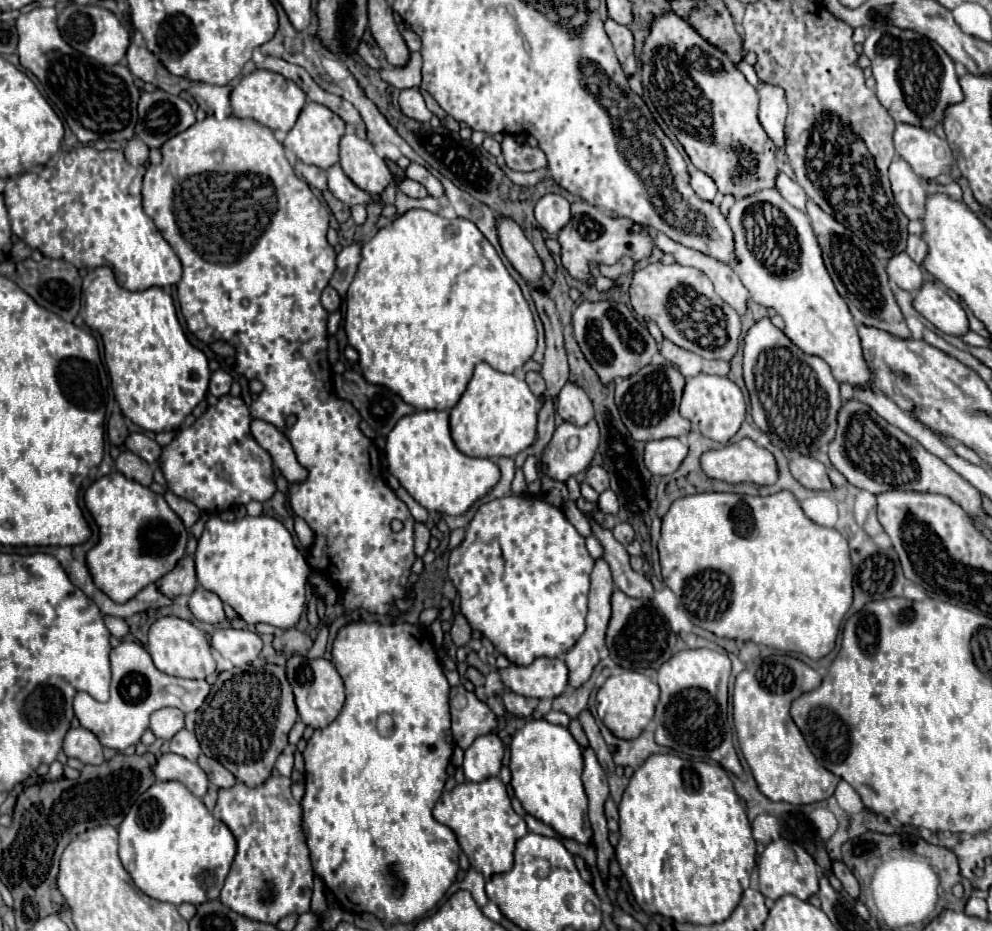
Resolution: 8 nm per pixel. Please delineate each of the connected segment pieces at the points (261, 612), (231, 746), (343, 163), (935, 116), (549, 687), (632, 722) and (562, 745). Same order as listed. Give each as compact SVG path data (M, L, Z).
M246 515L232 523L210 517L198 539L194 561L198 583L228 603L246 623L268 623L280 629L298 623L310 567L280 521L266 515Z
M254 661L246 669L222 671L198 711L196 737L206 755L218 759L238 781L248 787L262 785L274 771L276 757L288 745L288 733L298 719L286 669Z
M346 133L340 139L340 167L344 169L344 173L350 177L350 181L356 187L360 187L362 191L368 191L370 195L380 195L388 187L388 183L392 181L390 169L386 167L384 159L374 151L374 145L366 139L360 139L350 133Z
M900 27L870 29L864 41L864 55L872 63L876 95L896 123L902 121L934 129L934 125L942 123L944 109L964 99L952 59L938 43L916 31L902 31Z
M540 657L528 667L510 665L506 669L500 669L498 673L504 687L522 697L554 699L562 695L568 687L568 669L560 657Z
M626 671L622 675L608 677L596 695L598 717L618 739L636 739L642 729L652 721L658 695L658 685L648 675L642 675L638 671Z
M544 719L526 721L510 743L512 789L522 807L556 833L578 843L592 843L590 821L586 819L588 799L580 779L582 765L582 747L570 735L568 727L552 725Z

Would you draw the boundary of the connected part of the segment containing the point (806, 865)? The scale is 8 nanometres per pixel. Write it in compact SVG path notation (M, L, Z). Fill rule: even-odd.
M778 839L766 845L758 863L758 875L760 875L760 893L774 901L784 895L796 895L798 899L806 901L810 895L818 893L818 865L800 845L790 843L786 839Z

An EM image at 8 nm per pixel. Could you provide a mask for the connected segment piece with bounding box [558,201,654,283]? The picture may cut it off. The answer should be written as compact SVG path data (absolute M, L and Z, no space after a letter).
M574 201L574 213L572 213L572 221L560 231L558 241L562 245L562 265L568 269L568 273L578 279L578 281L586 281L586 283L594 283L594 277L590 275L590 263L606 263L606 265L614 265L620 257L630 255L634 261L640 261L644 257L650 255L650 251L654 249L650 237L646 235L646 231L642 233L628 233L628 227L632 225L630 219L620 219L610 215L608 211L602 211L586 201Z

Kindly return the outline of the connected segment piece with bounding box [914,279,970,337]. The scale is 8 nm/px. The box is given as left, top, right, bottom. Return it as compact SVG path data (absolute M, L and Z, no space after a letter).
M934 279L924 281L914 297L914 309L942 333L962 337L970 331L966 311Z

